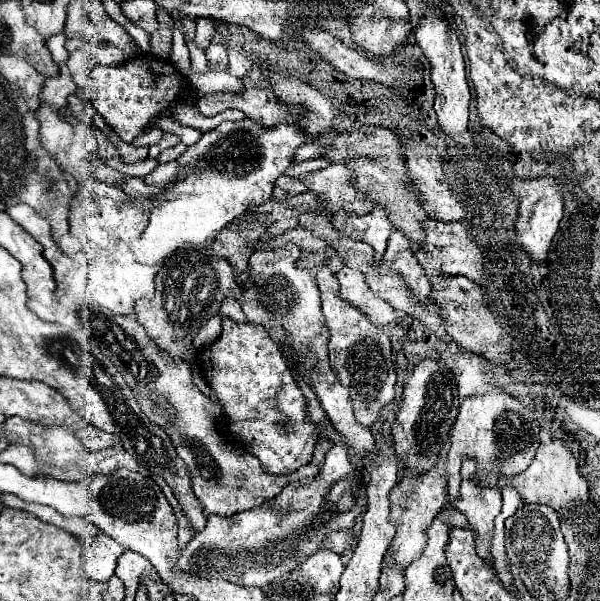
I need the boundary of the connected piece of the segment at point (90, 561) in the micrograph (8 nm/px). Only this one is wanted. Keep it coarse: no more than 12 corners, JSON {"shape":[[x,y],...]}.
{"shape":[[102,531],[77,538],[85,576],[108,581],[124,545]]}

